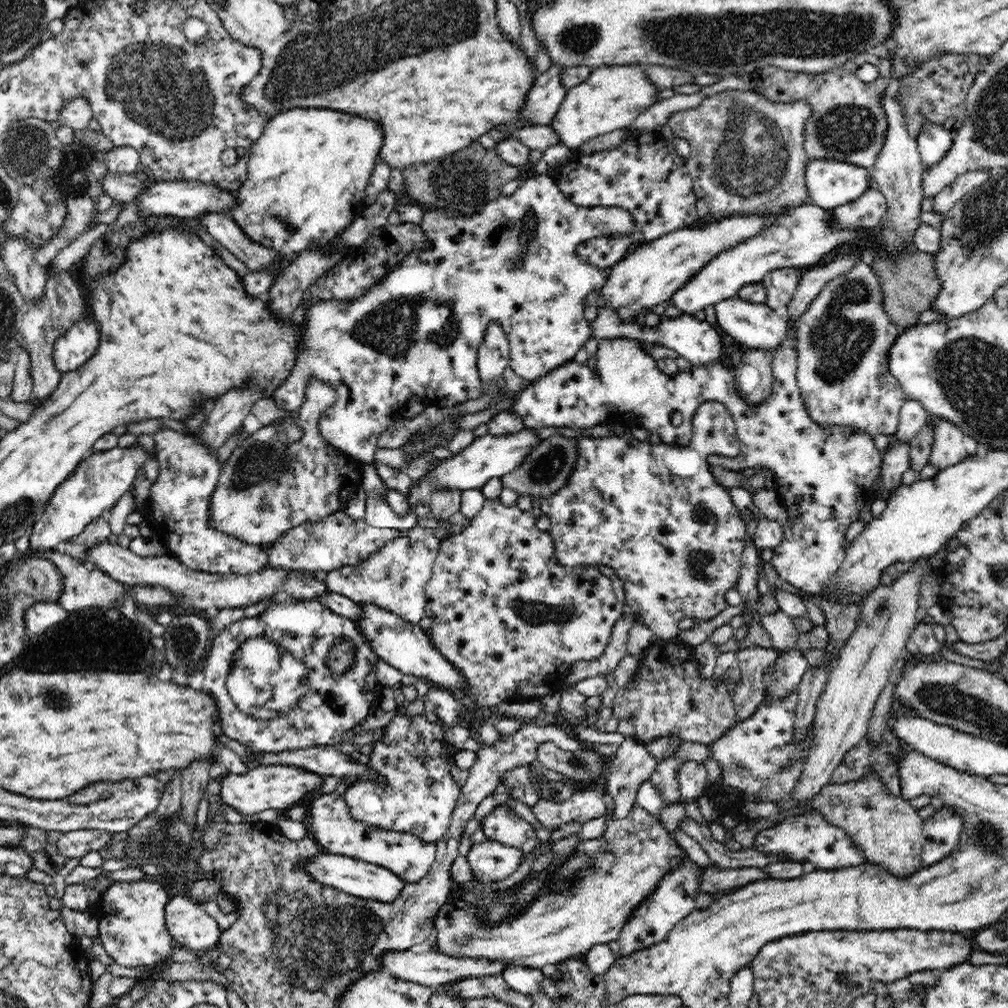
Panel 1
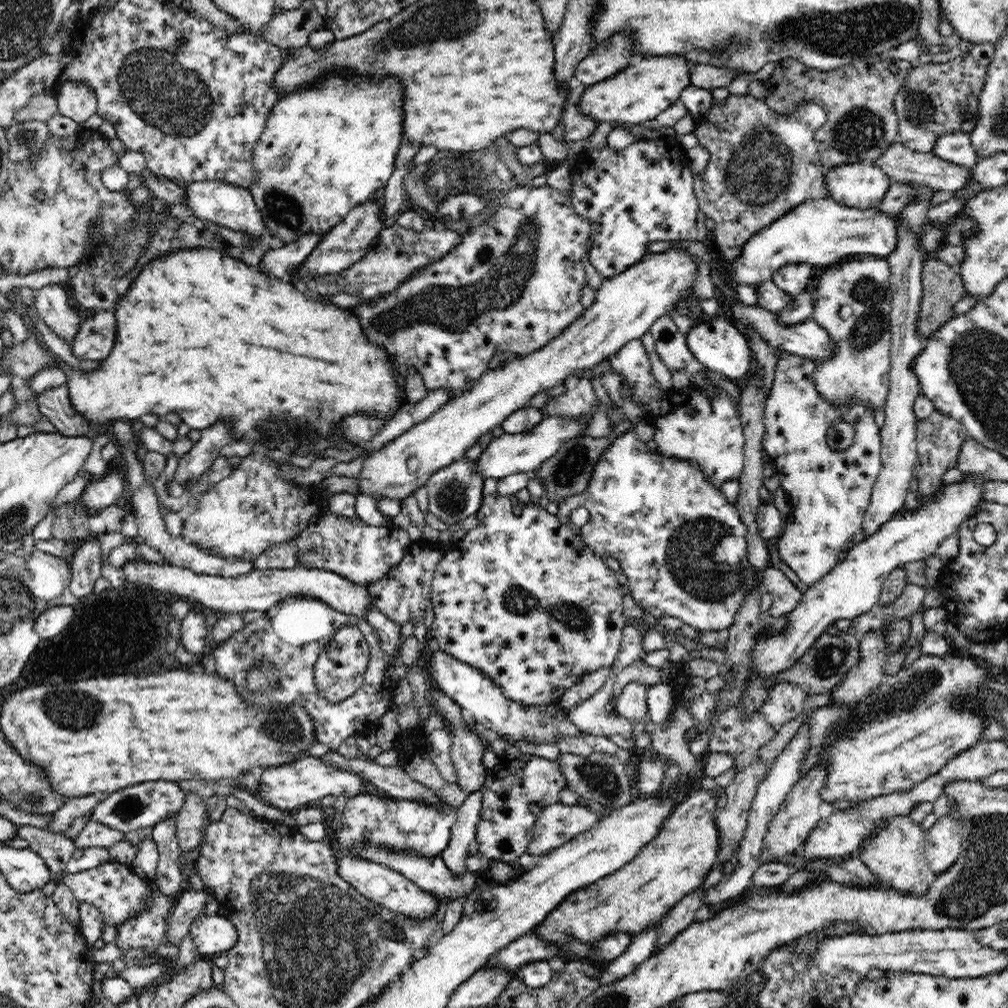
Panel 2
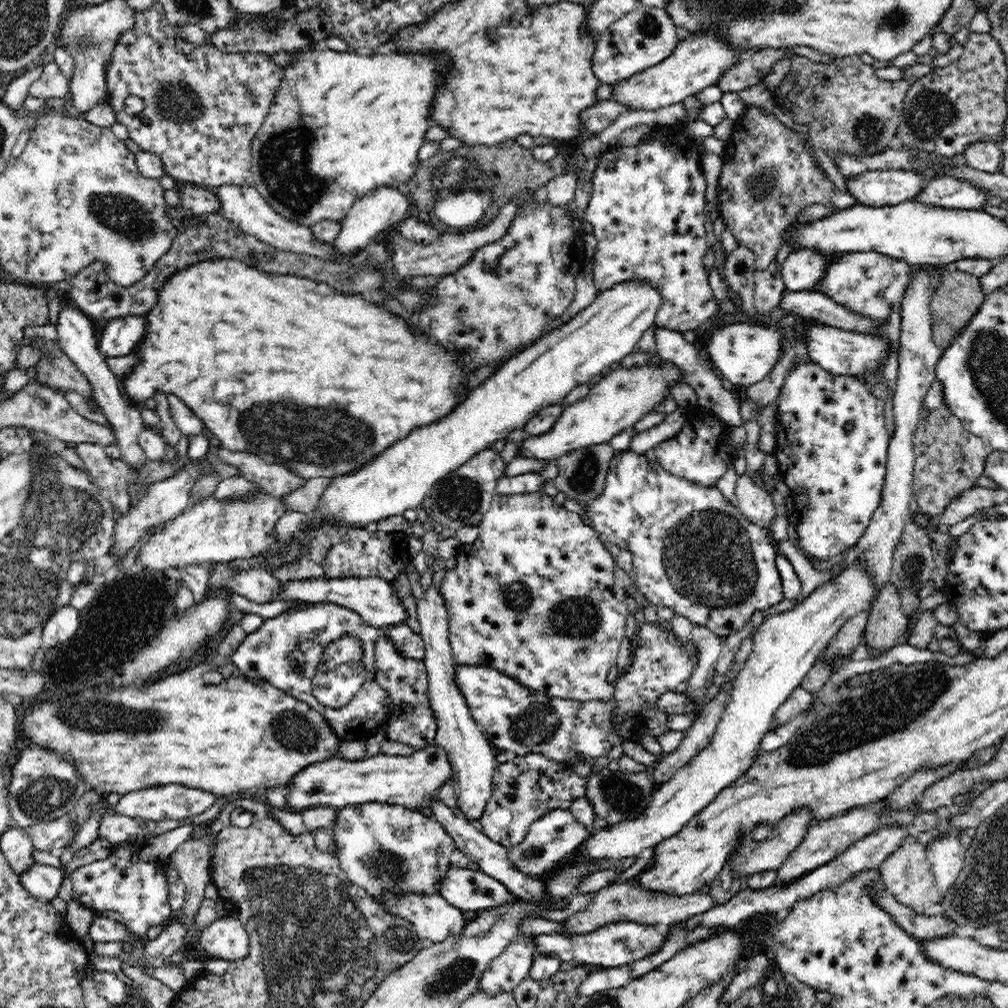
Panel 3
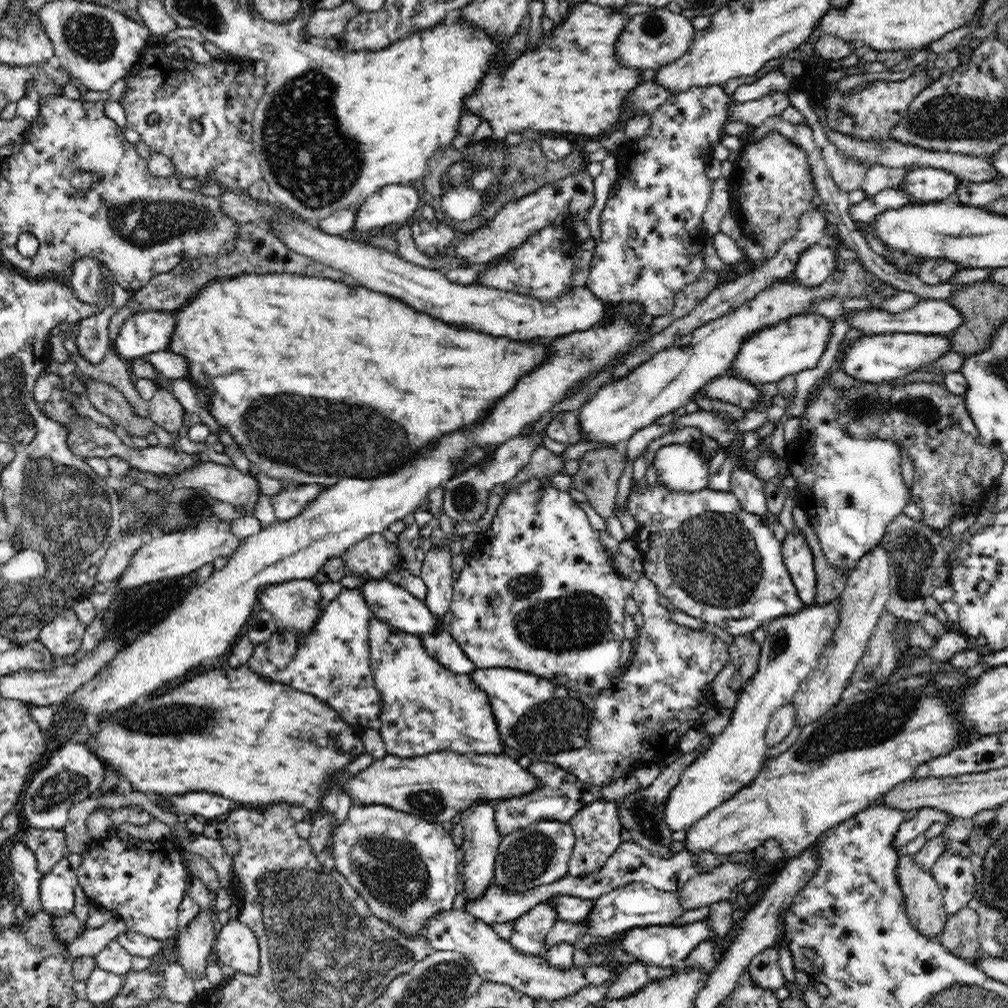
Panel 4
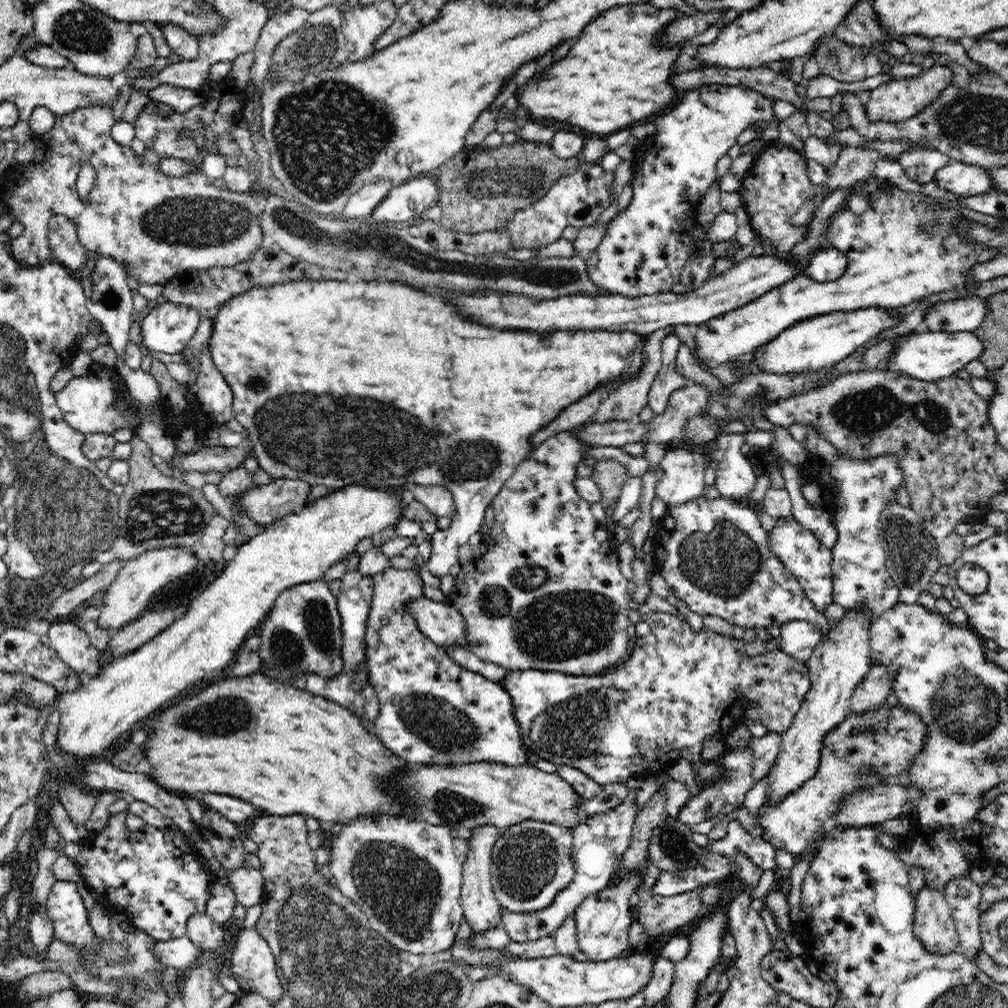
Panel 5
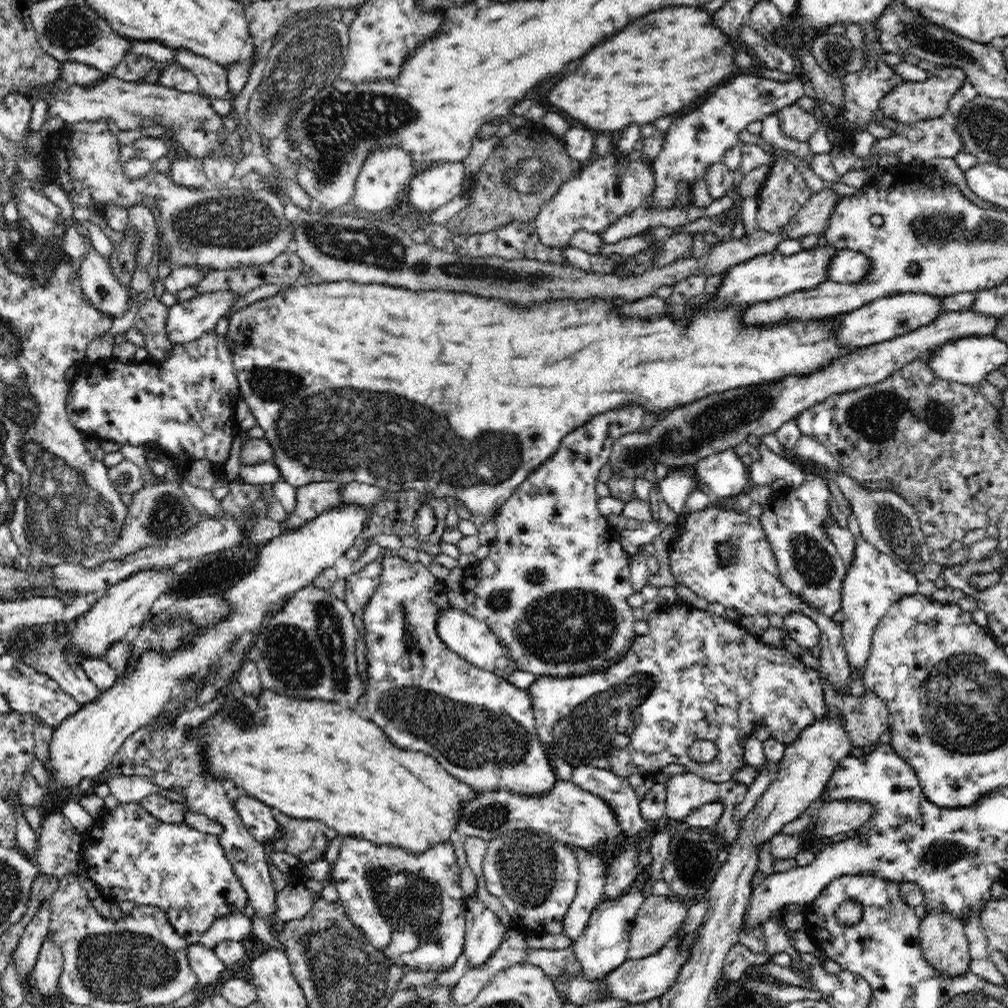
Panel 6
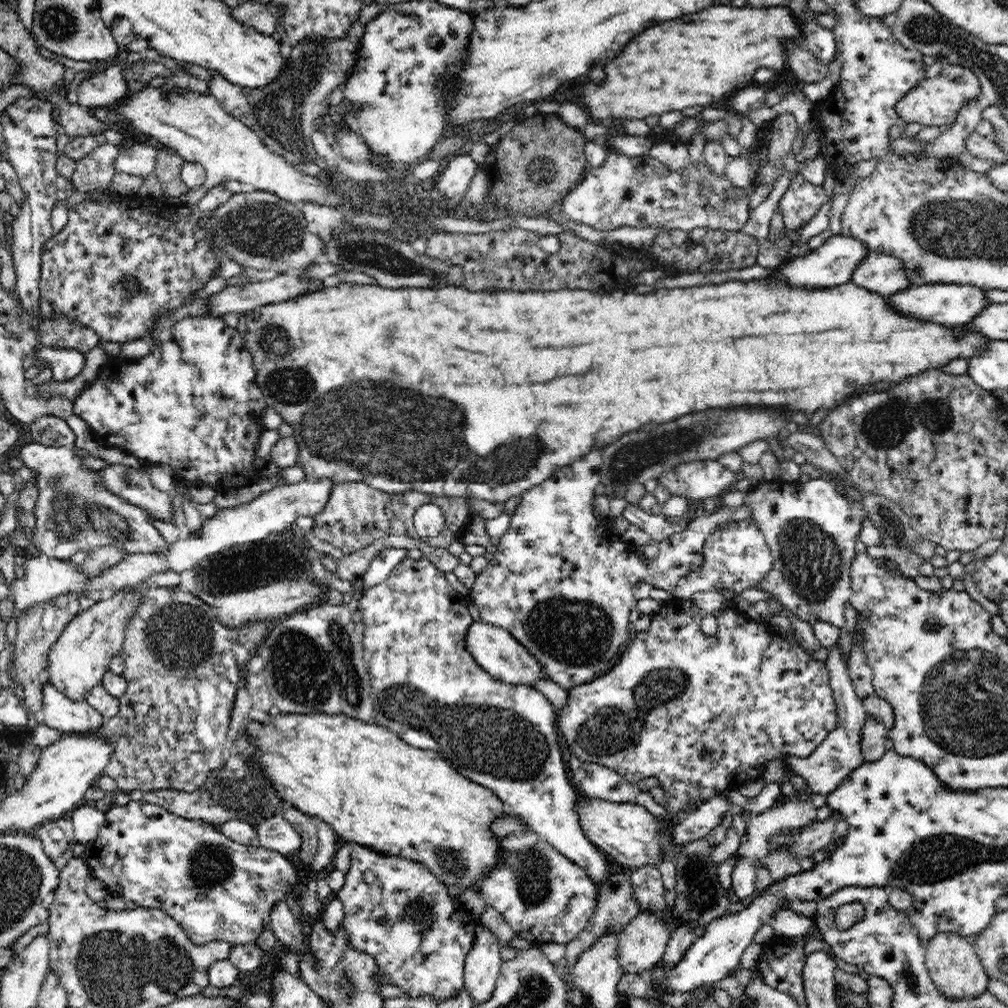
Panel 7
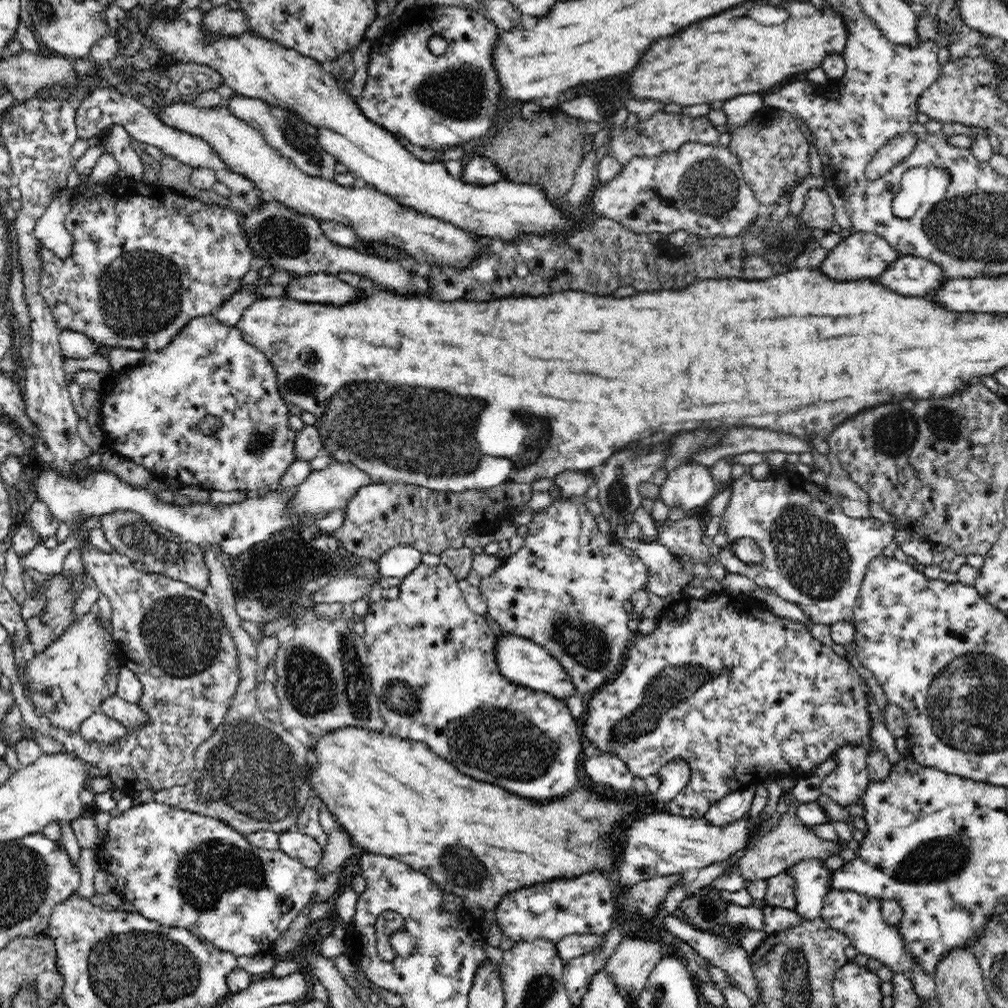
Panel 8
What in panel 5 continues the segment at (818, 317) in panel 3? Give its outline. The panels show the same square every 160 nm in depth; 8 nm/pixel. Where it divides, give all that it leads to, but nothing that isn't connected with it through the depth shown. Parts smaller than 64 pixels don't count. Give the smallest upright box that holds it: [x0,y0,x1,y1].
[923,297,987,332]

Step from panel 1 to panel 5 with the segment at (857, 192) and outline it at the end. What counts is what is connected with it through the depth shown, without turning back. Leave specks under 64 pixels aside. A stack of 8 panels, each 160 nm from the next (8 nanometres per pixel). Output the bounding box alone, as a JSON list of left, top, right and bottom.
[932,161,1001,197]

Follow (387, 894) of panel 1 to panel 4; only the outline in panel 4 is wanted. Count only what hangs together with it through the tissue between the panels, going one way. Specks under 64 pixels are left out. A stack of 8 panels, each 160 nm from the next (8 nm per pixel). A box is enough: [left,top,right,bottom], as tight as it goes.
[426,908,620,1004]

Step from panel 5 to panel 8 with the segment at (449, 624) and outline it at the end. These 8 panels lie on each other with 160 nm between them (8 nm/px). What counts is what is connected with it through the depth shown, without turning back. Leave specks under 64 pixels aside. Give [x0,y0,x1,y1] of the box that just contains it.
[495,634,578,700]

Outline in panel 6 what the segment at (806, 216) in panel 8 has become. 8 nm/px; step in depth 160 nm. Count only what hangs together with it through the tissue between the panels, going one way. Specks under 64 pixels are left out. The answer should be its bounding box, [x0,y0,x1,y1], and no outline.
[756,156,813,233]

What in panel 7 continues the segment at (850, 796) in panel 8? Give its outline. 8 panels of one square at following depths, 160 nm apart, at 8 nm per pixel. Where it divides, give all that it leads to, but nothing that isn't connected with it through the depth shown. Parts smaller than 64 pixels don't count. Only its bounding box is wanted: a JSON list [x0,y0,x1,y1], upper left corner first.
[785,644,866,796]

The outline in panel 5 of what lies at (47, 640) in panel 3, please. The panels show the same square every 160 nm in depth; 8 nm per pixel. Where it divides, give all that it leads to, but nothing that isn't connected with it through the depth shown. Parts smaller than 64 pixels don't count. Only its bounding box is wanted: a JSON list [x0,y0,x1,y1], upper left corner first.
[47,618,104,679]

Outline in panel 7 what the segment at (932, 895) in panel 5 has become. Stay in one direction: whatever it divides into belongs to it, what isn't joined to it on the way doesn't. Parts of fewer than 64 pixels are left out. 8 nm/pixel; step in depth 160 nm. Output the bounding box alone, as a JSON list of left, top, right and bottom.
[925,932,989,1000]

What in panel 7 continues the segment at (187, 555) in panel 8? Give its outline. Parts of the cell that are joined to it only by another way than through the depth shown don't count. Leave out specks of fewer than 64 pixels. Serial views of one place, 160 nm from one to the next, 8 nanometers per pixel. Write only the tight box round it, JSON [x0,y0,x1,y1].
[18,441,170,558]

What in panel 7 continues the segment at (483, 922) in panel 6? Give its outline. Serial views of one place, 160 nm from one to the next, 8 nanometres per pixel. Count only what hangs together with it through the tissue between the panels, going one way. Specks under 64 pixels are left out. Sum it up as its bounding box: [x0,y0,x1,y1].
[464,925,503,1006]

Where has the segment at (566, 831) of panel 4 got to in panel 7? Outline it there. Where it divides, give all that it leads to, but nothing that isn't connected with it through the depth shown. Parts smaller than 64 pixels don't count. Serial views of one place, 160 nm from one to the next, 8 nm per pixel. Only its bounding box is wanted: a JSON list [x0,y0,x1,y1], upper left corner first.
[479,829,600,945]

